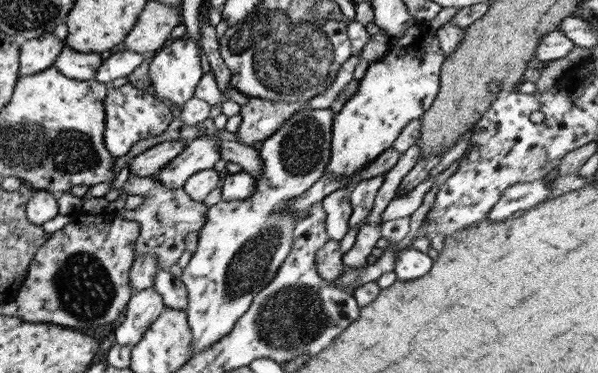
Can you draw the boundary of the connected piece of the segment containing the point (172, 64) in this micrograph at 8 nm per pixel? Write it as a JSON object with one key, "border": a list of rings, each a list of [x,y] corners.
{"border":[[[187,37],[178,40],[171,40],[161,48],[149,65],[149,81],[151,81],[155,99],[171,101],[182,108],[186,101],[189,101],[195,93],[197,84],[204,74],[201,70],[199,48]]]}

